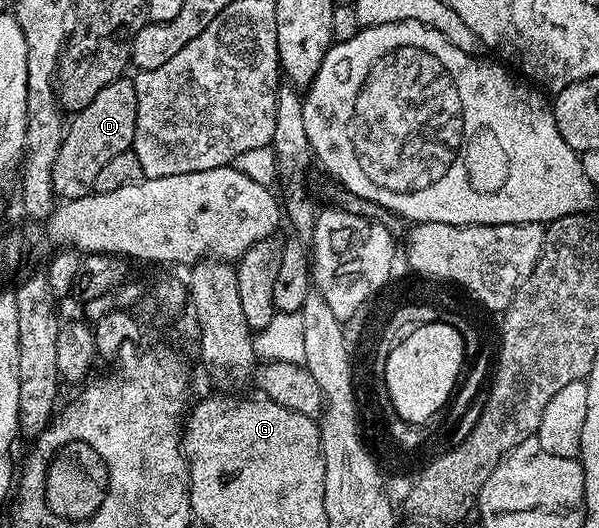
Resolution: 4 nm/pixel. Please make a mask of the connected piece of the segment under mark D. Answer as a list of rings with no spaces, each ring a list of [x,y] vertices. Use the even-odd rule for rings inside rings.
[[[124,75],[109,83],[109,87],[101,87],[101,91],[97,91],[97,96],[93,98],[93,103],[70,118],[63,135],[61,151],[57,151],[57,159],[53,159],[51,168],[56,198],[72,201],[89,196],[101,167],[105,167],[109,159],[131,149],[135,138],[136,107],[134,80]]]

